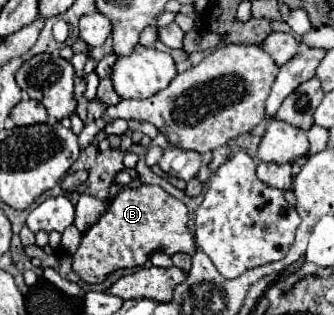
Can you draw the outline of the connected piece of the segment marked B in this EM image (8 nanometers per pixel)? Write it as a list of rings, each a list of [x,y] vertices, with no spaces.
[[[159,185],[125,187],[101,219],[83,233],[79,249],[73,255],[73,271],[85,283],[103,283],[117,269],[143,267],[157,251],[193,255],[195,241],[187,227],[187,207]]]

